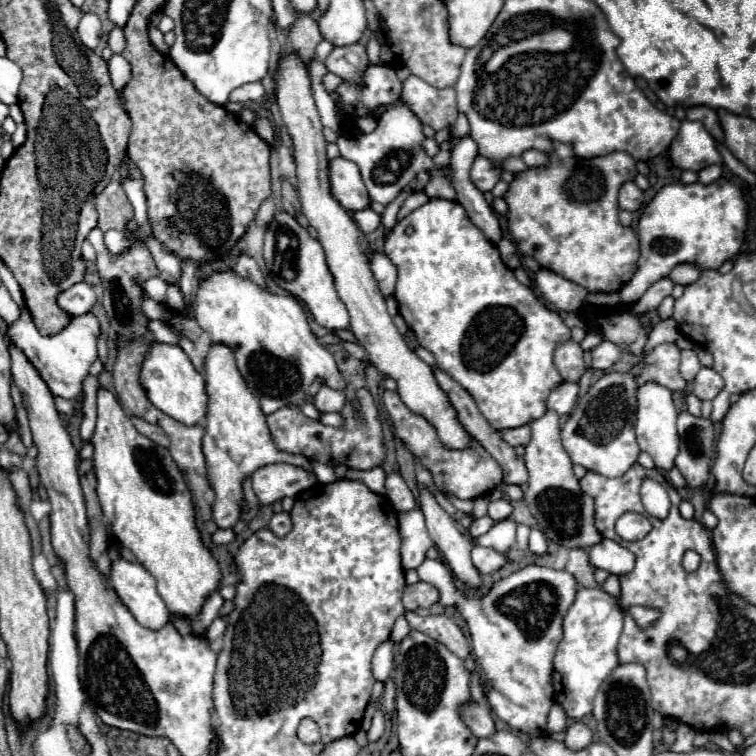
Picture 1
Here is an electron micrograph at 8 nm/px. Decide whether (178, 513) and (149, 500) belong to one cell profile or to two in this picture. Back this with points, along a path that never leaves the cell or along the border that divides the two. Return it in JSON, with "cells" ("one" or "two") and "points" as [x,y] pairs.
{"cells":"one","points":[[164,506]]}

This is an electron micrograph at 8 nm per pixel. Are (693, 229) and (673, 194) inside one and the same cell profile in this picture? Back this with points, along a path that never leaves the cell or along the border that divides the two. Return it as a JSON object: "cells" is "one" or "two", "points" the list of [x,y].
{"cells":"one","points":[[689,229]]}

